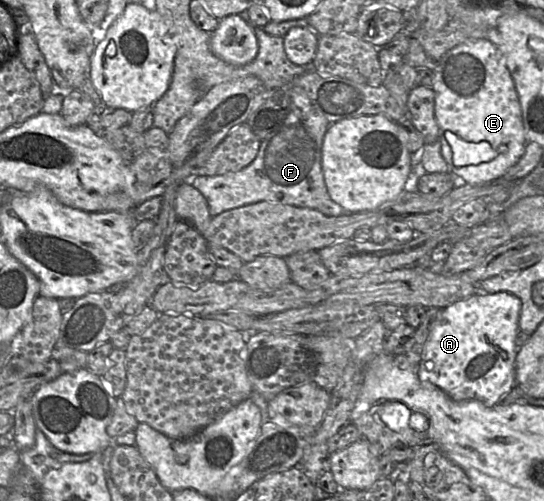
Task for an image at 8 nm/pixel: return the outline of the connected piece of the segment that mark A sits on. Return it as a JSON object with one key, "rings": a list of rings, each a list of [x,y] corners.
{"rings":[[[481,290],[442,309],[417,367],[419,380],[434,385],[454,401],[478,400],[488,407],[499,404],[516,384],[515,337],[520,310],[517,296]]]}

